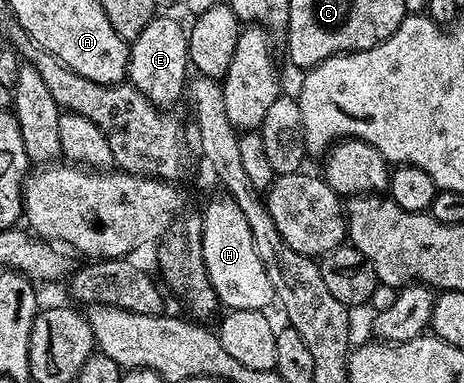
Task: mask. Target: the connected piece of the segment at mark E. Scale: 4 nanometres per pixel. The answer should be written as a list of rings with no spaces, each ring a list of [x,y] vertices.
[[[154,18],[150,25],[146,25],[146,29],[142,29],[137,39],[131,40],[127,76],[132,86],[140,90],[154,106],[172,109],[168,107],[174,106],[176,99],[183,100],[186,95],[186,82],[190,75],[187,55],[186,35],[183,30],[180,32],[179,21]]]

